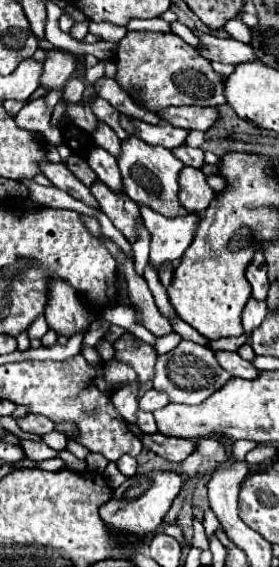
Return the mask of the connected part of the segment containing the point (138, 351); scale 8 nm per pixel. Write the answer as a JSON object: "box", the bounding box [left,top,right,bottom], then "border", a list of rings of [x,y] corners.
{"box":[114,333,158,385],"border":[[[124,333],[120,339],[114,341],[114,349],[116,349],[114,359],[130,365],[136,371],[136,375],[138,375],[136,381],[140,385],[154,379],[154,365],[156,365],[158,353],[154,351],[152,345],[146,345],[132,333]]]}

